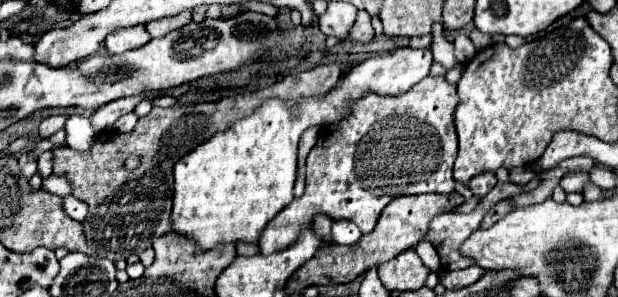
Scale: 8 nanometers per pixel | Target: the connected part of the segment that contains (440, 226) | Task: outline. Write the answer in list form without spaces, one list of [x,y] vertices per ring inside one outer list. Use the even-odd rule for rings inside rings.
[[[512,181],[498,183],[484,199],[480,199],[480,203],[476,205],[476,209],[472,213],[436,215],[430,223],[430,233],[426,239],[434,239],[440,261],[442,259],[466,259],[460,253],[460,245],[480,227],[488,209],[494,207],[500,199],[510,197],[512,193],[522,193],[522,191],[524,191],[524,185],[518,185]]]

